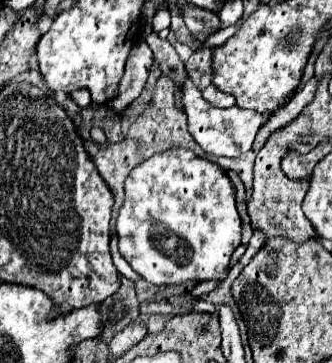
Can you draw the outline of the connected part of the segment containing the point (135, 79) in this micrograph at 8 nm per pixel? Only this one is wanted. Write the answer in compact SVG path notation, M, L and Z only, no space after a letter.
M139 41L129 53L129 59L125 65L125 75L119 85L119 95L107 105L107 109L111 109L113 113L119 113L127 105L131 105L141 95L141 91L147 83L151 65L153 65L153 53L145 41Z

